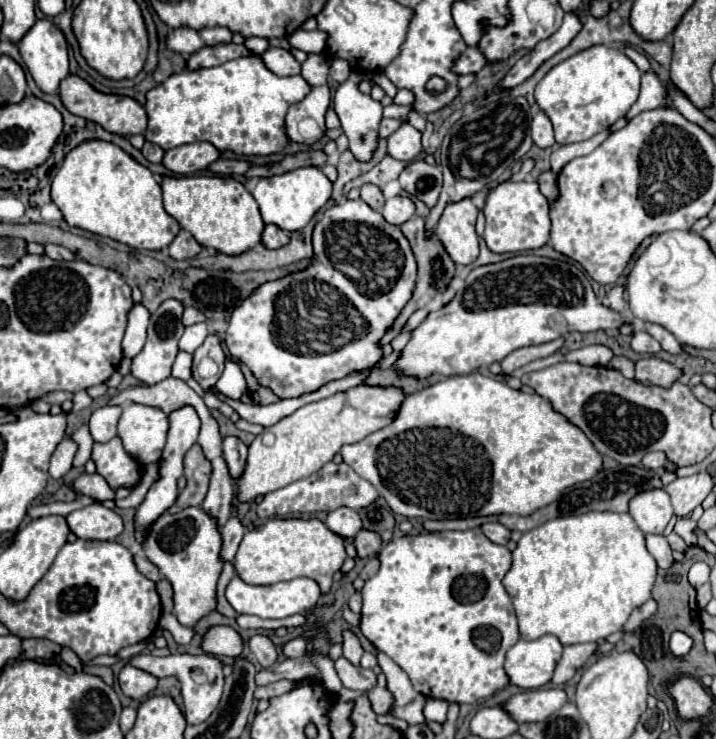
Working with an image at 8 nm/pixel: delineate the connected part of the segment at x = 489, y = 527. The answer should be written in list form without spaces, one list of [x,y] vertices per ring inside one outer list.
[[[485,523],[481,525],[483,533],[487,535],[487,539],[491,539],[497,545],[507,545],[509,541],[509,529],[505,529],[501,523]]]

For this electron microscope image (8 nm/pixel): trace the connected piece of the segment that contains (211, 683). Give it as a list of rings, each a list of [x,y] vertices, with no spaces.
[[[173,653],[167,657],[155,657],[155,655],[137,655],[131,659],[131,663],[155,677],[175,677],[181,683],[181,695],[183,695],[183,707],[185,707],[185,719],[187,723],[203,723],[219,705],[223,695],[223,663],[219,657],[201,653],[201,655],[189,655],[189,653]]]

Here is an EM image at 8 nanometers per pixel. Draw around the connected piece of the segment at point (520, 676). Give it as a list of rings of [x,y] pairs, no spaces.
[[[543,635],[535,641],[519,639],[505,659],[505,671],[511,683],[521,689],[535,689],[551,681],[553,669],[561,659],[563,645],[555,635]]]

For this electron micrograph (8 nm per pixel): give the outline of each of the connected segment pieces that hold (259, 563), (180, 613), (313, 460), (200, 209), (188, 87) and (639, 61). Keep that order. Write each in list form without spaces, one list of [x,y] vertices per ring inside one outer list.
[[[269,519],[245,533],[235,555],[235,571],[249,585],[271,585],[295,577],[315,579],[323,593],[331,589],[335,571],[345,561],[345,539],[333,533],[323,521],[311,519]]]
[[[189,507],[175,515],[163,513],[149,529],[143,551],[173,585],[175,615],[183,627],[195,627],[205,615],[217,609],[217,579],[223,571],[221,547],[219,523],[203,507]]]
[[[357,385],[349,391],[331,395],[317,403],[309,403],[297,409],[293,415],[281,419],[277,425],[265,427],[249,447],[245,473],[237,481],[237,499],[251,501],[259,495],[267,495],[319,471],[341,451],[343,445],[357,443],[367,435],[387,427],[397,417],[405,397],[407,395],[401,387]]]
[[[163,175],[161,179],[165,211],[179,221],[179,225],[189,231],[199,245],[213,247],[225,255],[243,253],[257,243],[261,243],[263,219],[259,215],[257,201],[243,187],[243,183],[233,177],[221,175]]]
[[[257,55],[233,59],[211,69],[183,71],[147,93],[149,125],[145,139],[165,151],[195,141],[211,141],[217,149],[229,149],[237,155],[279,153],[289,143],[283,125],[287,109],[309,93],[311,85],[301,75],[277,77]]]
[[[625,47],[624,53],[637,65],[642,73],[647,72],[651,69],[647,57],[638,52],[633,47]]]

